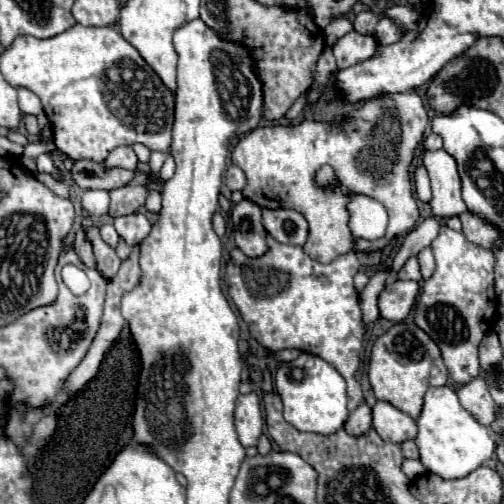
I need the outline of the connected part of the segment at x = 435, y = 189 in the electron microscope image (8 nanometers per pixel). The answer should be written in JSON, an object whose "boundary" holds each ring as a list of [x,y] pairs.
{"boundary":[[[444,149],[424,151],[424,167],[432,181],[430,209],[436,219],[454,217],[466,211],[462,199],[462,181],[456,169],[456,159]]]}

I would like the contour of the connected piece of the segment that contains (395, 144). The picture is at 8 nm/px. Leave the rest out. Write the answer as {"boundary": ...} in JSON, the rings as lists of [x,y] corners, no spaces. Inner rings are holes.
{"boundary":[[[414,91],[382,95],[348,113],[342,125],[328,121],[302,121],[298,125],[256,127],[238,141],[232,151],[232,163],[238,165],[248,179],[242,195],[258,203],[258,193],[262,193],[278,207],[302,213],[310,225],[304,251],[318,263],[330,263],[350,251],[374,253],[384,249],[396,235],[402,235],[416,225],[420,209],[412,195],[408,169],[414,151],[424,137],[426,125],[426,107]],[[322,165],[334,169],[338,179],[336,187],[322,189],[316,185],[316,173]],[[350,195],[368,195],[386,207],[390,221],[382,239],[354,239],[348,227]]]}

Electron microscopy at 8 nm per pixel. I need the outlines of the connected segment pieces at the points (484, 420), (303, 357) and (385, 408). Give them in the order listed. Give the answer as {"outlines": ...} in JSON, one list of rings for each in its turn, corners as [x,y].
{"outlines":[[[[476,377],[468,385],[460,387],[458,397],[464,409],[468,409],[468,413],[472,413],[476,421],[480,421],[480,425],[492,425],[492,417],[496,417],[496,403],[490,397],[488,383],[484,381],[484,377]]],[[[300,353],[298,359],[282,363],[276,371],[276,391],[284,403],[284,419],[298,431],[332,435],[342,429],[348,419],[344,379],[332,365],[316,355]]],[[[378,401],[372,407],[372,417],[374,417],[372,427],[384,441],[402,443],[416,437],[414,419],[396,409],[394,405],[390,405],[388,401]]]]}

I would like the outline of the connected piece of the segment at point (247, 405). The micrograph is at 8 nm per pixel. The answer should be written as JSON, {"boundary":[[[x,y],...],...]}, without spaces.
{"boundary":[[[256,393],[240,395],[236,401],[236,431],[242,447],[256,447],[262,435],[264,419],[260,411],[260,399]]]}

